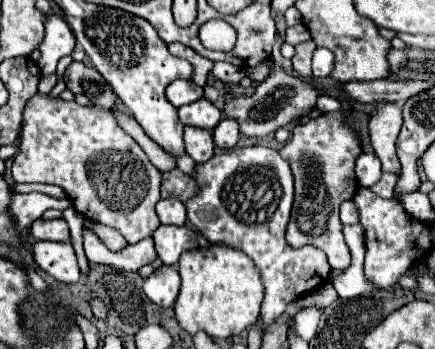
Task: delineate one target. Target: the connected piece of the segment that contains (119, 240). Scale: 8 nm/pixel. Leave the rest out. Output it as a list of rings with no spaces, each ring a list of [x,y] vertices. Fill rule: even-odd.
[[[85,220],[83,224],[89,224],[89,228],[93,228],[93,232],[97,232],[97,236],[103,240],[103,244],[105,244],[109,250],[115,250],[115,252],[117,252],[117,250],[121,250],[121,248],[127,246],[125,238],[123,238],[117,230],[109,228],[109,226],[93,224],[93,222],[89,222],[89,220]]]

